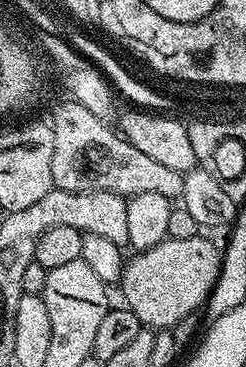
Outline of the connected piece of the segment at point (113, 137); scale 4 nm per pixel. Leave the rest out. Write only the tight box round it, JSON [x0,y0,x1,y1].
[51,99,183,199]

